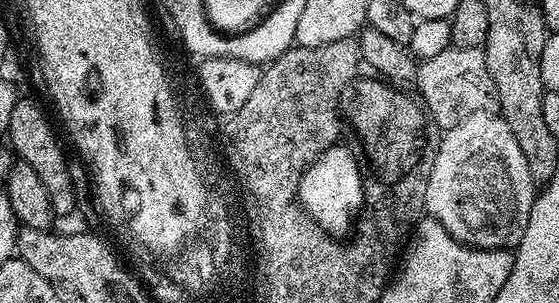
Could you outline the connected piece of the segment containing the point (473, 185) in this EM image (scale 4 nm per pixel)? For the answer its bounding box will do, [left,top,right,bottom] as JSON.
[424,110,538,250]

